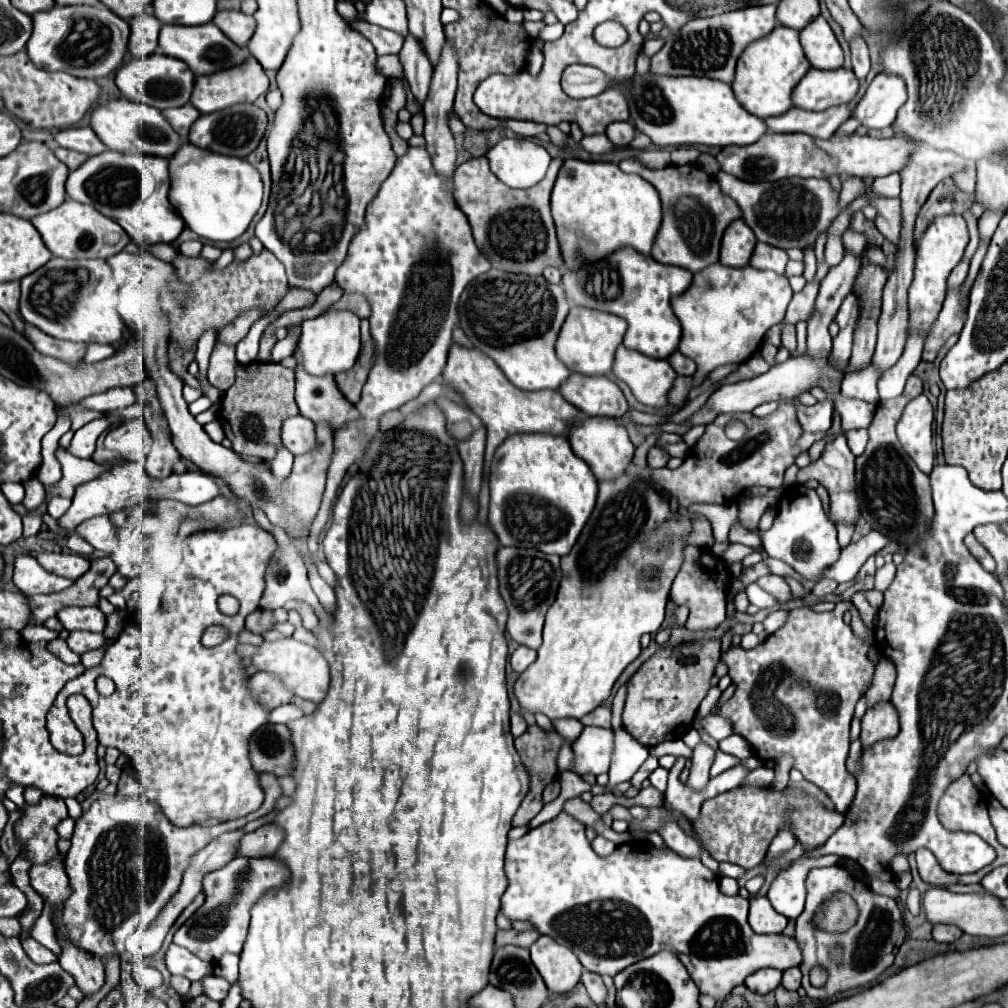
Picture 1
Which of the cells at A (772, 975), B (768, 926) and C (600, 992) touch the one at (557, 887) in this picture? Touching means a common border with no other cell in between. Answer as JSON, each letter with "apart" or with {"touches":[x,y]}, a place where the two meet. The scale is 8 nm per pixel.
{"A":{"touches":[760,969]},"B":{"touches":[762,933]},"C":{"touches":[593,972]}}

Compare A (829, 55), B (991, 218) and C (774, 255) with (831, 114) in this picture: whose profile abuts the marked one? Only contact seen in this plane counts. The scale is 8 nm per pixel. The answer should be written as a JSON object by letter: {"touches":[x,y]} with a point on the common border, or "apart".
{"A":"apart","B":"apart","C":"apart"}

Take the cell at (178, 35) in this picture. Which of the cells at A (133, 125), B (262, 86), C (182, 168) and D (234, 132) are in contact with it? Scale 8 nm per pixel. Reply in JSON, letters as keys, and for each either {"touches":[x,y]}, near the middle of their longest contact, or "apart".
{"A":"apart","B":{"touches":[224,69]},"C":"apart","D":"apart"}

